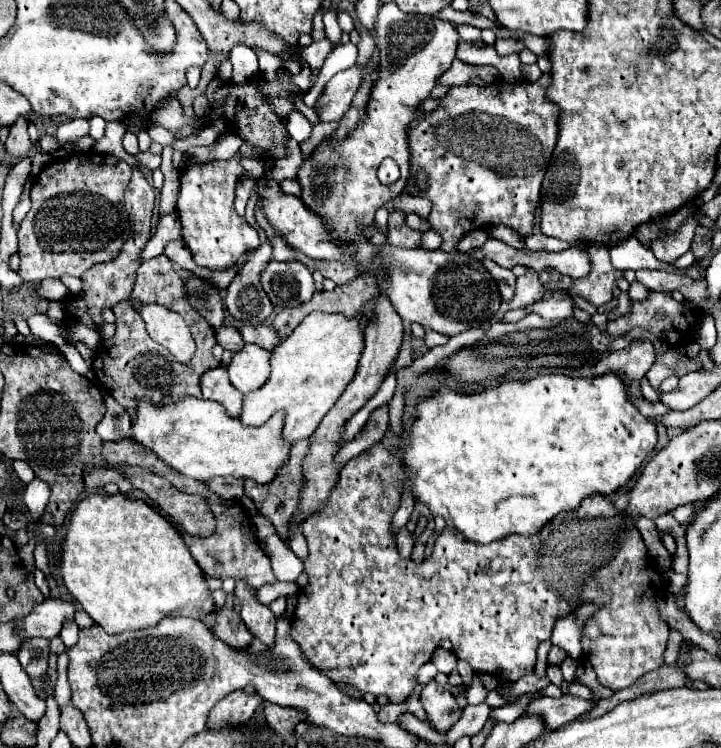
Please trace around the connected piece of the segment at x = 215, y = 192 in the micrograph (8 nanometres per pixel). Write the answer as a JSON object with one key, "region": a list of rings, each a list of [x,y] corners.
{"region":[[[240,156],[232,160],[214,160],[206,164],[192,164],[180,174],[178,218],[182,224],[182,240],[192,252],[196,264],[210,270],[228,270],[250,248],[260,246],[258,232],[248,226],[234,210],[234,188],[242,176]]]}

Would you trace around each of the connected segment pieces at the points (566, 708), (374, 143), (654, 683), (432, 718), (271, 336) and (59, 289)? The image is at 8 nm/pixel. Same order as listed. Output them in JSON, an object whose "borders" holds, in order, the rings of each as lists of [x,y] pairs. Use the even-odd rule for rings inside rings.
{"borders":[[[[564,694],[562,698],[538,698],[534,700],[526,714],[538,714],[544,718],[546,728],[560,728],[568,724],[568,720],[574,720],[576,716],[582,716],[584,712],[590,712],[596,706],[596,700],[584,700],[570,694]]],[[[394,2],[380,4],[374,28],[376,28],[376,44],[378,44],[380,60],[378,60],[374,88],[370,92],[370,100],[366,104],[366,114],[362,122],[336,144],[330,144],[330,138],[324,138],[320,146],[306,158],[306,162],[298,170],[298,184],[302,188],[300,200],[310,212],[314,212],[316,216],[324,220],[324,224],[330,230],[332,240],[340,246],[352,246],[356,236],[364,234],[364,230],[374,224],[376,210],[402,194],[410,178],[410,148],[408,148],[410,124],[418,118],[416,112],[418,112],[420,102],[430,96],[432,88],[436,86],[436,80],[450,68],[452,60],[456,58],[456,48],[458,48],[458,32],[450,22],[444,22],[436,16],[406,14]],[[384,158],[394,158],[402,172],[402,176],[390,186],[380,184],[376,176],[376,170]]],[[[674,664],[674,666],[662,666],[658,668],[656,672],[648,672],[644,674],[640,680],[636,680],[636,684],[632,684],[630,688],[624,688],[624,690],[618,690],[612,698],[608,700],[598,700],[598,706],[590,712],[590,714],[584,714],[584,718],[588,716],[602,716],[606,712],[610,712],[612,708],[616,708],[618,704],[622,702],[628,702],[628,700],[634,700],[636,696],[640,696],[642,692],[656,692],[656,690],[668,690],[668,688],[680,688],[684,686],[684,672],[680,672],[680,666]]],[[[428,682],[422,690],[420,702],[426,710],[428,724],[436,732],[448,732],[462,716],[462,708],[458,706],[456,698],[452,696],[452,688],[448,684],[440,686],[436,682]]],[[[246,324],[246,326],[240,328],[240,334],[248,344],[258,344],[266,350],[274,350],[280,344],[278,332],[270,326],[250,326],[250,324]]],[[[48,278],[48,280],[42,280],[40,286],[36,288],[36,294],[40,298],[46,298],[46,300],[64,300],[70,296],[70,292],[66,290],[66,286],[60,282],[60,280],[54,280],[54,278]]]]}

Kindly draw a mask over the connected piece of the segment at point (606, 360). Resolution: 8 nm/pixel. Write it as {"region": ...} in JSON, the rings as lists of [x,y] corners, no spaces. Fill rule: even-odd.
{"region":[[[642,342],[642,344],[632,344],[620,352],[604,354],[594,366],[594,374],[596,376],[608,372],[618,374],[628,386],[626,392],[628,400],[640,410],[640,414],[644,414],[646,418],[656,418],[656,416],[664,416],[668,408],[664,408],[664,404],[660,402],[646,400],[640,390],[640,382],[652,364],[654,364],[654,346],[650,342]]]}

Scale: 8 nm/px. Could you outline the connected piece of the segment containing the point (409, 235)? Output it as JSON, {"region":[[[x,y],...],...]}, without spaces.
{"region":[[[394,210],[388,218],[388,244],[396,248],[420,248],[422,242],[422,232],[408,228],[406,224],[406,214]]]}

